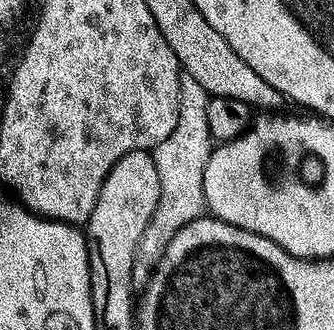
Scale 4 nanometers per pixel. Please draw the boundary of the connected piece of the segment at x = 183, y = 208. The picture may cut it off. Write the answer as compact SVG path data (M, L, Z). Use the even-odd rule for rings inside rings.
M183 74L179 79L179 115L177 128L161 140L161 144L153 147L157 164L157 180L161 180L161 196L157 200L157 208L153 208L153 216L149 216L149 224L145 224L145 232L141 232L141 240L137 240L137 248L133 252L133 268L131 269L132 287L142 288L147 285L159 257L162 256L169 240L193 220L204 217L207 201L203 191L205 166L209 164L209 156L213 149L213 139L209 132L209 120L205 120L205 108L209 95L193 76Z

